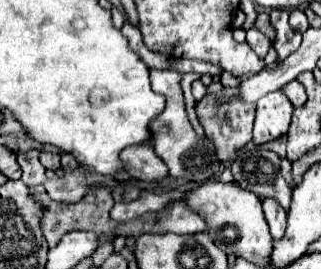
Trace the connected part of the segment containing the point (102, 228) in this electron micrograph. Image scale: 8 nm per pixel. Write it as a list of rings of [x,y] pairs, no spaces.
[[[93,185],[79,203],[57,203],[57,201],[51,201],[49,195],[41,189],[41,187],[35,187],[31,189],[31,195],[35,195],[35,199],[39,199],[39,203],[43,205],[43,218],[40,226],[44,234],[49,247],[55,247],[59,243],[59,239],[65,235],[65,233],[71,233],[75,229],[83,229],[83,231],[95,231],[95,233],[107,233],[107,231],[113,231],[117,227],[117,221],[111,219],[109,211],[113,207],[113,197],[111,197],[111,191],[109,187],[103,187],[103,185]]]

